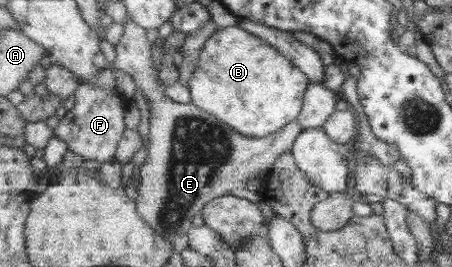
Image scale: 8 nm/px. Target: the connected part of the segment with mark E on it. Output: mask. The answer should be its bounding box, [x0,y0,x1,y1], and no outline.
[110,16,303,239]

